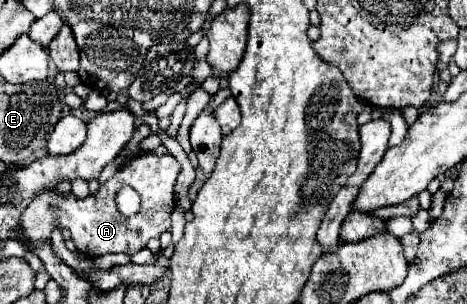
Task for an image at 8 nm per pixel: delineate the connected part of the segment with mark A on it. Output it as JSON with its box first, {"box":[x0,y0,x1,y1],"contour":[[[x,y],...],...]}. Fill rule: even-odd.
{"box":[21,152,181,258],"contour":[[[145,152],[141,156],[127,160],[113,178],[101,184],[95,196],[89,196],[85,200],[77,200],[73,198],[73,194],[63,198],[55,190],[43,190],[23,212],[23,220],[21,220],[23,232],[29,238],[33,238],[33,242],[45,242],[53,232],[53,222],[57,220],[61,228],[69,228],[77,250],[91,258],[99,258],[109,252],[123,252],[131,256],[141,248],[145,248],[151,238],[159,238],[163,232],[171,230],[175,180],[179,172],[181,172],[181,166],[175,160],[175,156],[171,154],[155,156]],[[121,186],[131,186],[141,194],[141,212],[131,218],[125,218],[117,210],[115,194],[119,192]]]}

